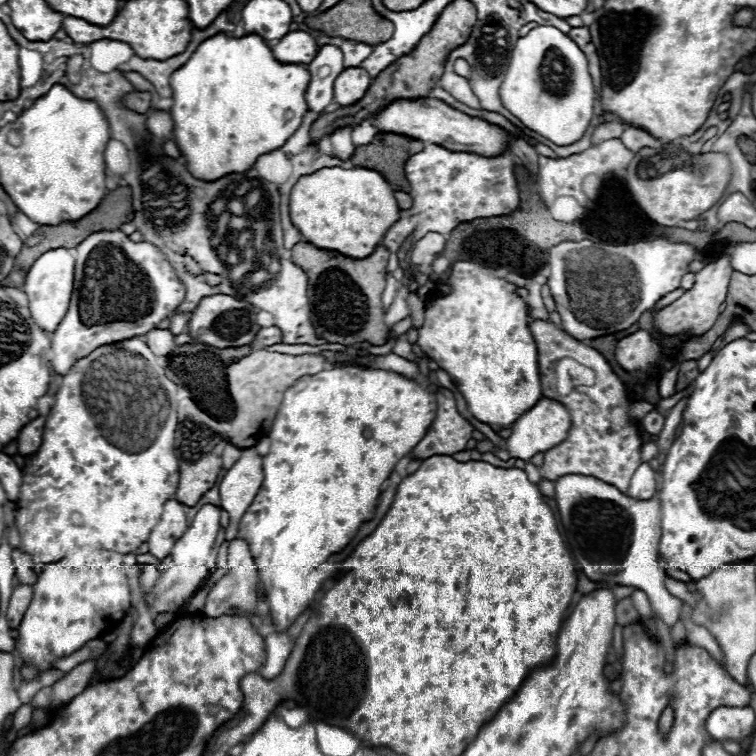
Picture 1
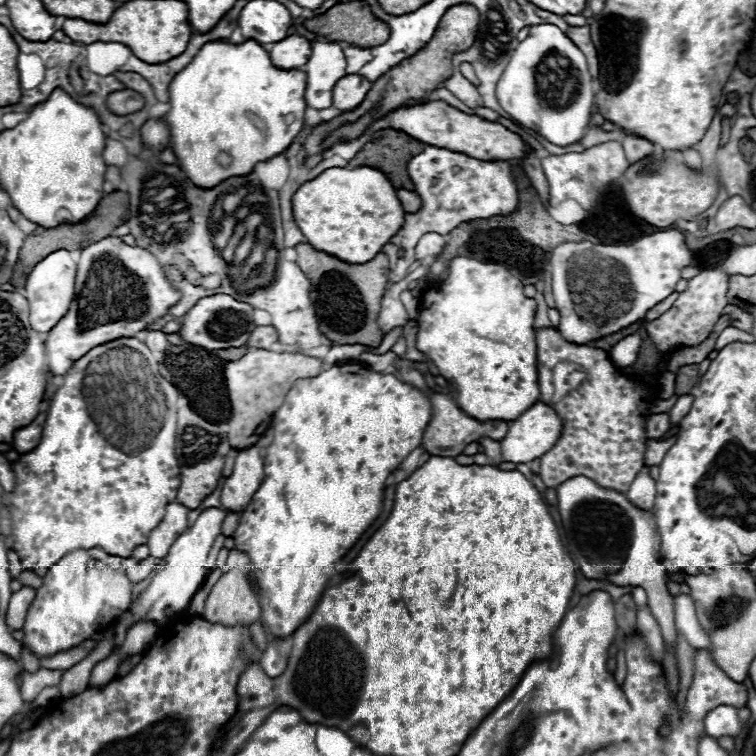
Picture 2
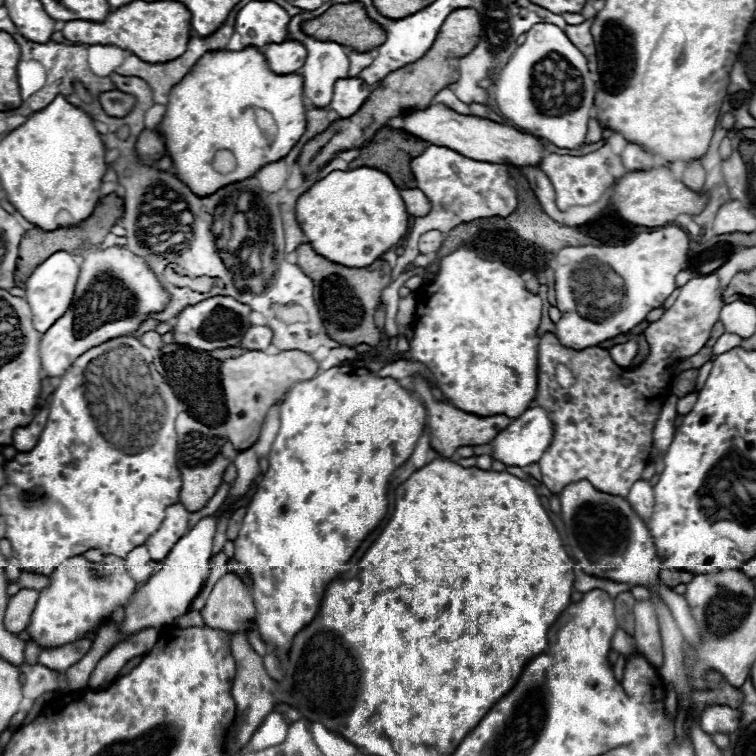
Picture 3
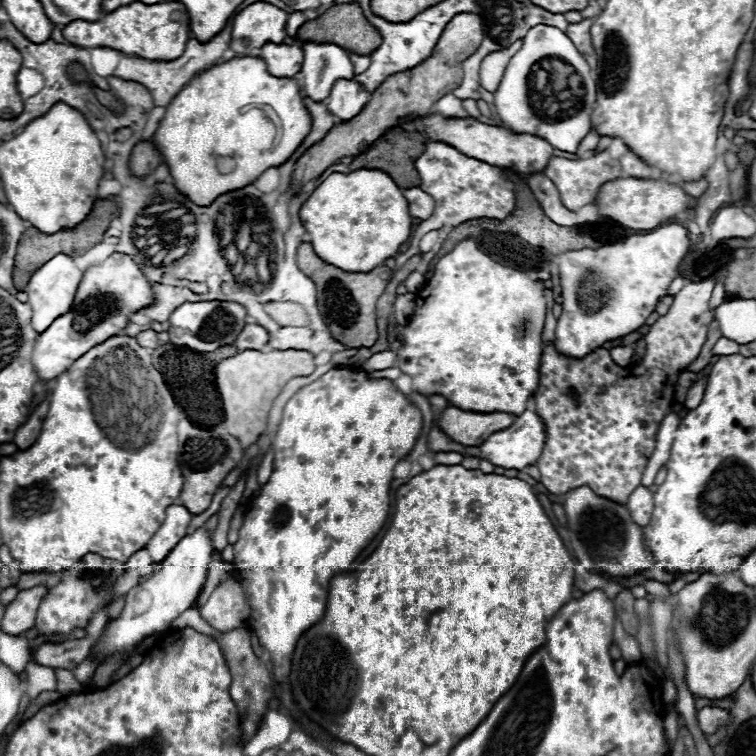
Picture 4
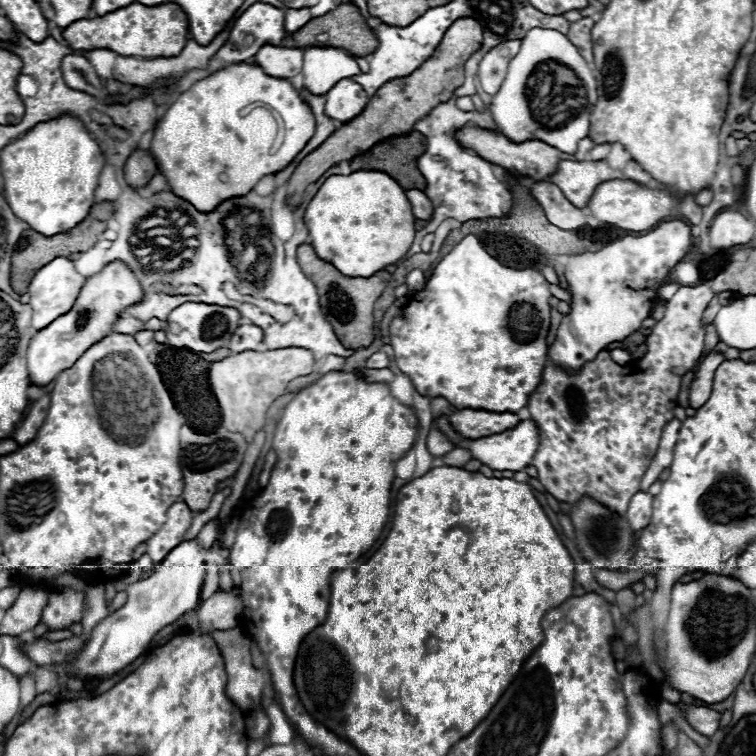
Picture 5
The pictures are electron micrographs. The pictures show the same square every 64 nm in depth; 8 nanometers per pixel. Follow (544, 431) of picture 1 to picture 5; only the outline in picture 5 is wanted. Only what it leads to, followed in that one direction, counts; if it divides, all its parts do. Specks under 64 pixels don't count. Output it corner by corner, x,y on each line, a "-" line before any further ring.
446,414
438,416
436,426
438,426
440,432
446,434
456,446
468,448
474,460
480,460
482,464
490,466
492,470
512,470
512,472
520,472
520,470
524,470
526,466
530,466
532,456
534,456
534,452
536,452
536,448
538,448
538,428
536,428
536,424
534,424
532,420
522,420
522,422
520,422
516,428
512,428
512,430
506,430
506,432
502,432
502,434
492,434
492,436
486,436
486,438
478,438
478,440
462,438
462,436
452,428
452,424
448,422
448,416
446,416

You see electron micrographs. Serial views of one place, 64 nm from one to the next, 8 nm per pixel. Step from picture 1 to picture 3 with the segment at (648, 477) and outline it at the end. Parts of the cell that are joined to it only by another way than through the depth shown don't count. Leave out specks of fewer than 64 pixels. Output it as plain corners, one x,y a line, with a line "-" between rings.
638,480
638,482
630,488
626,500
628,500
628,504
632,506
632,510
634,510
642,520
648,522
648,518
652,516
652,508
654,508
654,488
652,488
652,484
646,482
646,480

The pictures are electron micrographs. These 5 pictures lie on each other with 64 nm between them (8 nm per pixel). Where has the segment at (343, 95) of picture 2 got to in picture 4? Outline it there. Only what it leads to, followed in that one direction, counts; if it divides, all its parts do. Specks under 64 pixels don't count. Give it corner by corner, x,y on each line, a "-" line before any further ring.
338,80
332,86
330,98
326,100
326,106
330,114
338,116
340,120
354,118
370,100
370,92
356,80

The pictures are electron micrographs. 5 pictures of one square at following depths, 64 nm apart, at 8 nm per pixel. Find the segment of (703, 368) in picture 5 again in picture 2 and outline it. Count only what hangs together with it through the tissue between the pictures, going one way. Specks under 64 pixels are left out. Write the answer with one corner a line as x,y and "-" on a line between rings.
688,394
688,396
680,396
680,398
676,400
676,404
674,404
674,406
672,406
672,410
670,410
670,420
672,420
672,426
680,424
680,420
682,420
682,418
690,412
692,402
694,402
694,396
692,396
692,394

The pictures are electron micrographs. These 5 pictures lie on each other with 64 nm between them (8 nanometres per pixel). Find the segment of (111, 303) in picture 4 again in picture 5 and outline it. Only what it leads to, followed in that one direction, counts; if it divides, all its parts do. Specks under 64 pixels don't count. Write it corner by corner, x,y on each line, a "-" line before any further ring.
112,262
94,278
86,280
72,310
58,316
50,326
38,330
30,340
26,352
30,382
34,386
46,386
48,382
52,382
62,370
70,368
92,344
96,344
110,332
112,322
124,308
140,300
142,300
142,288
136,276
130,272
130,268
124,266
122,262

